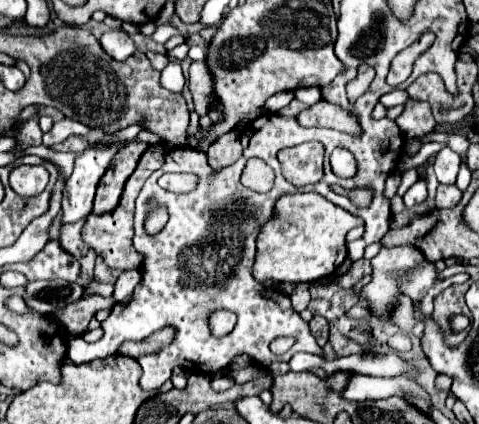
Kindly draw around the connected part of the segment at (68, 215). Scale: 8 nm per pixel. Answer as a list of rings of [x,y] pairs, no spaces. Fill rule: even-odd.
[[[118,144],[110,148],[88,146],[74,164],[74,172],[66,182],[62,196],[62,224],[78,222],[92,212],[92,200],[96,184],[108,170],[112,156],[118,152]]]

